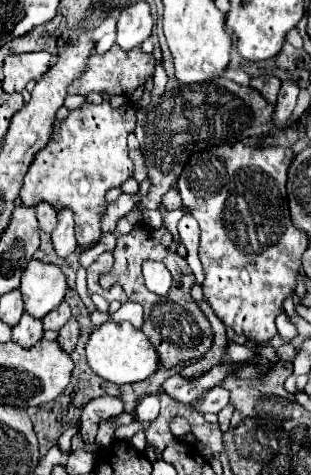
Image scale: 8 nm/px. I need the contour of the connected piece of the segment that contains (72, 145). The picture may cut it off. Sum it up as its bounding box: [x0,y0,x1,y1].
[18,100,136,248]

